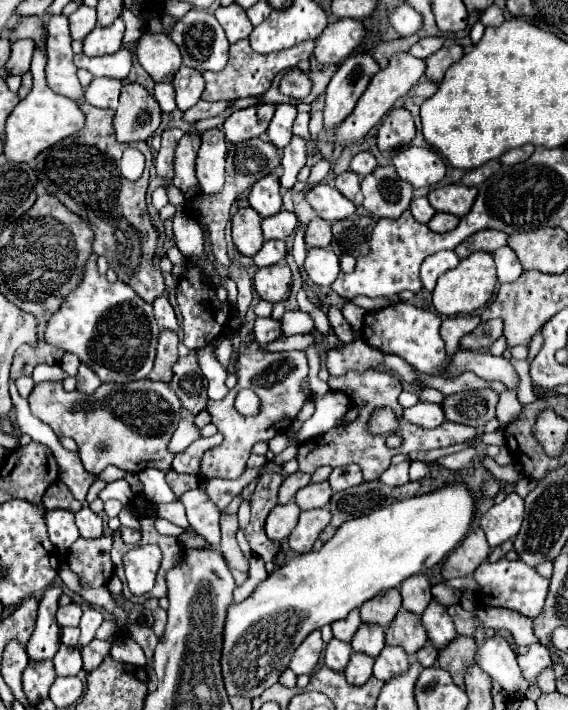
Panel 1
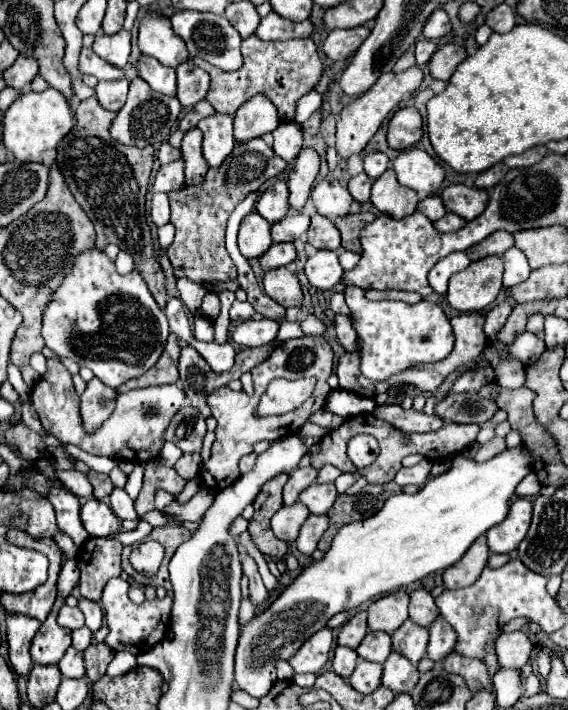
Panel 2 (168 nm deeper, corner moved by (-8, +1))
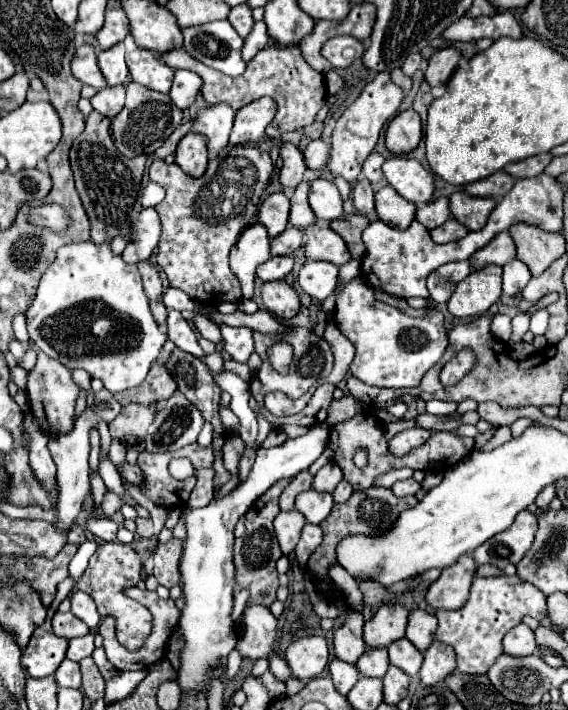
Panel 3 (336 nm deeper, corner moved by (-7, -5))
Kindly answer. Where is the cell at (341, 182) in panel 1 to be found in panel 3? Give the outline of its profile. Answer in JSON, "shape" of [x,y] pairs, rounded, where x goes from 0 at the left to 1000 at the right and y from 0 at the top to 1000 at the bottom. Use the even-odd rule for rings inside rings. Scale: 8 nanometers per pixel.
{"shape":[[[636,252],[625,258],[621,286],[636,303],[646,303],[657,297],[657,266],[653,266],[653,258],[646,252]]]}

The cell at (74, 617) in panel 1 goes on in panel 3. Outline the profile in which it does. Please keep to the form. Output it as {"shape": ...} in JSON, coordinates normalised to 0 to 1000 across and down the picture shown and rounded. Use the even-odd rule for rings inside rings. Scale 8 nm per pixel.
{"shape":[[[100,861],[93,869],[93,889],[104,897],[114,900],[132,900],[132,897],[146,897],[157,892],[157,883],[146,880],[146,875],[139,875],[129,863],[107,863]]]}

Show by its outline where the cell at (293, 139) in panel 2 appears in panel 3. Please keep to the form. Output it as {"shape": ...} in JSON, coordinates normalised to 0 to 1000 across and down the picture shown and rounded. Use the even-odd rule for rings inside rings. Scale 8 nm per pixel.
{"shape":[[[495,201],[491,221],[498,224],[491,255],[495,255],[495,261],[502,266],[512,269],[512,266],[519,266],[526,261],[526,255],[533,255],[533,244],[540,238],[537,227],[533,227],[533,215],[516,201]]]}

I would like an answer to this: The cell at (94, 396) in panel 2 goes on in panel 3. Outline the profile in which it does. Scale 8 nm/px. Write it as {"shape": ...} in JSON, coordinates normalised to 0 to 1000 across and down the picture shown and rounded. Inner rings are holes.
{"shape":[[[178,548],[167,554],[167,570],[160,573],[150,573],[150,579],[136,587],[132,593],[132,604],[125,613],[118,615],[90,615],[83,630],[86,630],[86,638],[100,655],[100,683],[104,683],[104,711],[100,711],[100,725],[104,725],[104,737],[97,739],[100,745],[114,745],[121,748],[125,739],[132,737],[132,731],[139,728],[143,717],[146,717],[146,706],[150,700],[160,694],[160,680],[157,680],[157,655],[153,655],[153,646],[157,646],[157,635],[160,635],[160,627],[157,627],[157,613],[164,604],[171,604],[174,593],[185,593],[185,596],[195,596],[213,579],[213,568],[188,551],[188,548]]]}

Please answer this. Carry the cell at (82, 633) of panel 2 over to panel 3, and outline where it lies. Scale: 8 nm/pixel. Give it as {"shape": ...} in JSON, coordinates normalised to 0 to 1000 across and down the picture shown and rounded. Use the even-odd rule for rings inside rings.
{"shape":[[[153,892],[150,897],[132,897],[132,900],[125,900],[125,903],[121,903],[121,914],[118,914],[118,925],[121,925],[125,931],[143,931],[143,928],[157,925],[157,923],[164,920],[164,914],[167,914],[164,900],[167,900],[164,892]]]}

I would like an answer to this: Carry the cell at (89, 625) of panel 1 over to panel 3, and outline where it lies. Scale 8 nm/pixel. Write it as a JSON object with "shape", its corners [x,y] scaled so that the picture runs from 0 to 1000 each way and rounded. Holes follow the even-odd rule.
{"shape":[[[132,832],[125,838],[125,861],[146,877],[153,877],[157,886],[167,886],[174,880],[174,875],[178,875],[178,866],[167,858],[167,846],[153,835],[146,835],[146,832]]]}

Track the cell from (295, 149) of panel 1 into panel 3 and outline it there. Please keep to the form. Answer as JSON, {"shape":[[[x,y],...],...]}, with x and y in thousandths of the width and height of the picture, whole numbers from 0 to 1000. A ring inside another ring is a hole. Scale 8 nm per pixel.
{"shape":[[[530,255],[512,277],[512,303],[509,303],[509,317],[523,320],[523,323],[537,323],[548,314],[555,314],[555,303],[540,286],[540,275],[544,275],[544,258]]]}

